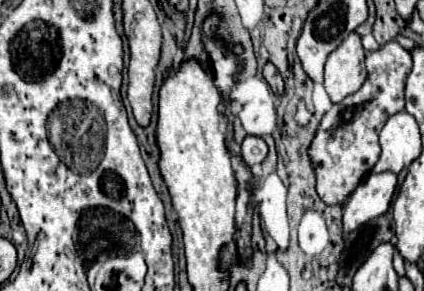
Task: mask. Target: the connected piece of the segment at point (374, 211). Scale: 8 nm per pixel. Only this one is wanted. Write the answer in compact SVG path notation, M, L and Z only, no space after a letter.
M370 173L344 205L344 233L380 217L390 207L396 191L396 173Z

